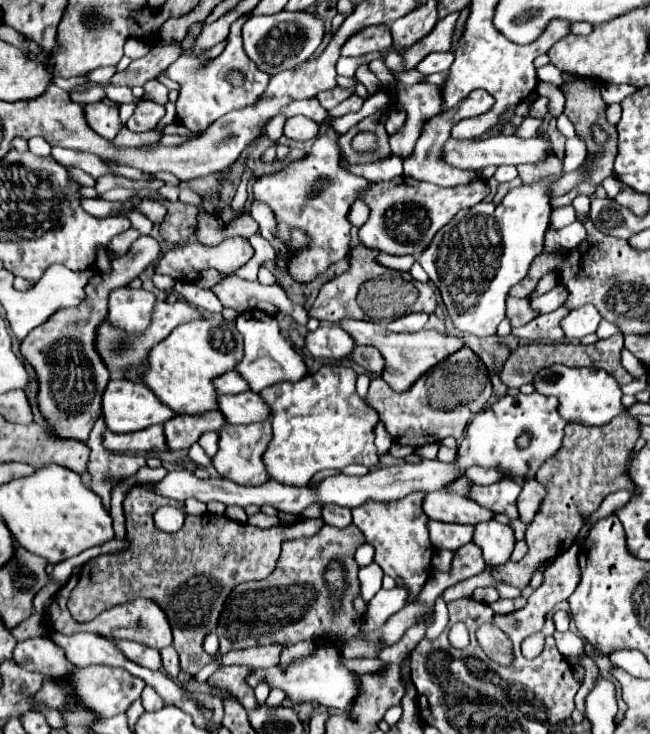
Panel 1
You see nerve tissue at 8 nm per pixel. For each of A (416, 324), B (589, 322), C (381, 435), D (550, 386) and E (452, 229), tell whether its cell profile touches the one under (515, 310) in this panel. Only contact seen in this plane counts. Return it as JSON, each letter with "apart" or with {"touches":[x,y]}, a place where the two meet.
{"A":"apart","B":"apart","C":"apart","D":"apart","E":{"touches":[505,306]}}

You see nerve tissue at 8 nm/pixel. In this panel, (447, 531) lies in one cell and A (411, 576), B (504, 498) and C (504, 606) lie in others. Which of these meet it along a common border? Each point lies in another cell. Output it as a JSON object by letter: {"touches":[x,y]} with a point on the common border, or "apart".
{"A":{"touches":[427,529]},"B":"apart","C":"apart"}

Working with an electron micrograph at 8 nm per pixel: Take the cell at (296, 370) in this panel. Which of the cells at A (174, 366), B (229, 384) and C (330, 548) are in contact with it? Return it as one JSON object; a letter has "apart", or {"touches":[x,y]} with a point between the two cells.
{"A":{"touches":[243,343]},"B":{"touches":[242,377]},"C":"apart"}

